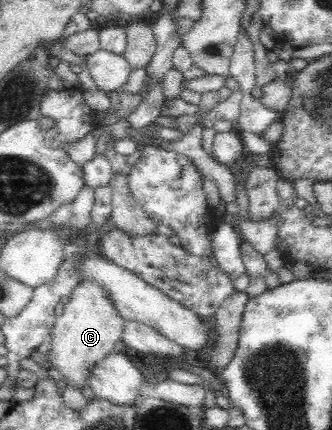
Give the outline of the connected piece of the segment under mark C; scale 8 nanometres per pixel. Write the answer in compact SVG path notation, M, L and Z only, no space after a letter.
M95 282L78 285L70 295L64 312L56 318L49 334L49 349L43 356L43 365L47 365L49 370L57 370L71 389L82 392L91 382L94 366L113 352L113 346L120 341L123 328L124 321L101 286Z

